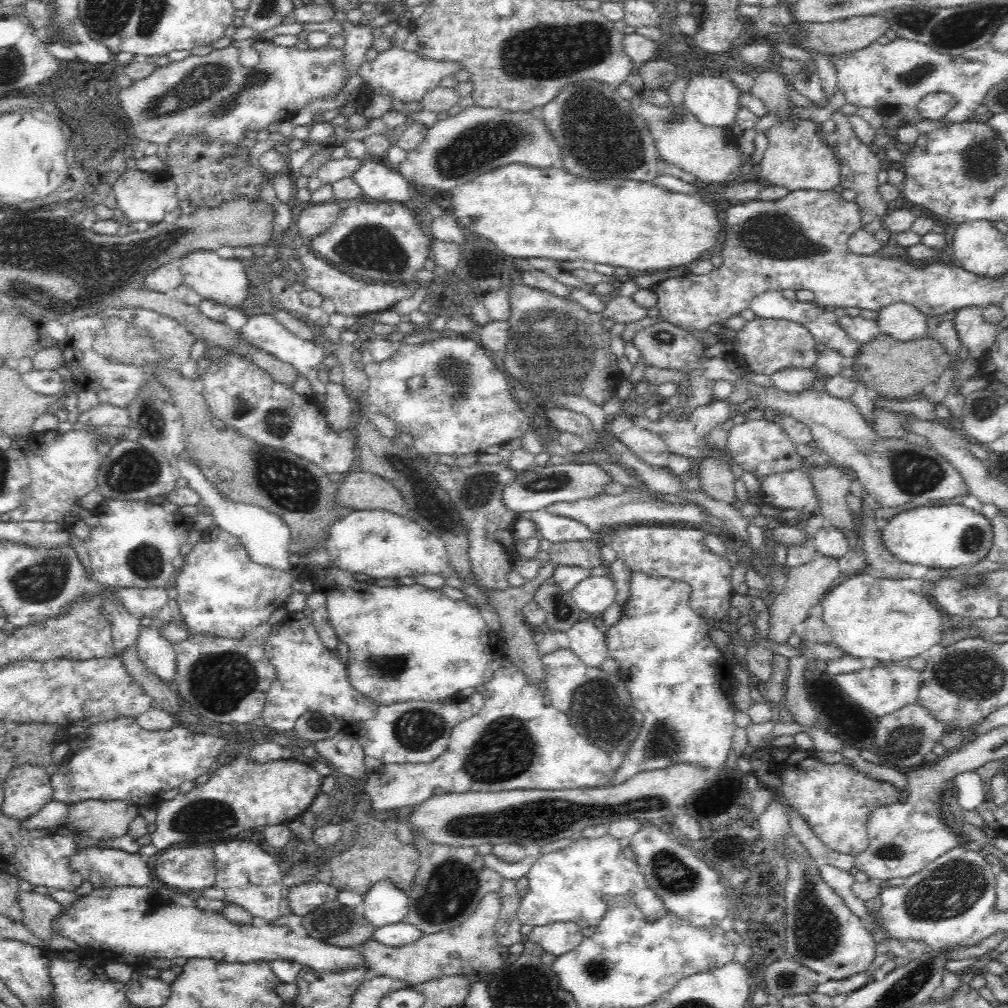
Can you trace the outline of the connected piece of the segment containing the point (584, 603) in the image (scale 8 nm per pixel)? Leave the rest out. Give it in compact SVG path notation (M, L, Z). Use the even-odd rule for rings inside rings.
M590 574L577 582L568 593L581 611L584 610L595 617L613 603L615 584L607 574L603 576Z

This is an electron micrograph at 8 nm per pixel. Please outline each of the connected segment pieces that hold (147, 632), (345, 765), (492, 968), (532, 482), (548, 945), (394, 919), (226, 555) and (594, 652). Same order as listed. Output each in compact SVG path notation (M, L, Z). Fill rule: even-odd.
M141 628L136 652L140 662L164 685L175 682L176 653L173 644L160 636L158 628Z
M340 733L334 738L320 740L314 746L320 759L338 772L352 778L366 778L369 775L364 766L364 751L354 737Z
M491 893L482 898L477 910L464 919L462 925L455 926L452 930L423 935L413 944L395 948L384 947L373 939L367 941L358 947L368 963L364 981L372 980L376 976L387 976L414 987L444 976L465 976L470 984L469 990L472 990L471 985L488 981L492 974L501 970L509 955L509 948L499 944L497 940L495 929L500 910L500 896Z
M567 462L560 466L547 465L520 474L518 480L504 490L504 503L519 513L538 511L555 502L580 502L606 496L606 486L610 482L615 481L601 464Z
M556 922L534 928L525 940L536 944L542 953L558 957L577 948L583 938L582 930L575 924Z
M380 881L370 888L359 910L376 932L384 926L404 922L409 912L409 899L403 890Z
M217 526L205 529L201 536L196 546L188 547L184 551L183 565L171 583L177 590L175 599L179 604L181 621L187 628L190 638L195 635L212 635L238 640L266 623L270 614L276 609L285 607L288 596L295 591L294 582L296 582L297 572L252 561L248 549L242 545L242 542Z
M593 619L585 622L578 622L574 624L568 632L566 632L569 638L569 648L572 649L578 658L588 666L596 667L609 656L607 655L607 642L605 639L604 629L601 626L597 626Z

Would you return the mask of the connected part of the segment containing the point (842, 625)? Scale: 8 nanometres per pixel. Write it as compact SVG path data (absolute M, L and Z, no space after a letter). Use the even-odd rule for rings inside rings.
M872 572L850 578L827 592L819 602L821 617L833 639L850 656L861 660L892 660L892 663L905 663L912 656L930 650L942 638L942 616L934 601L925 595L923 579L886 580Z

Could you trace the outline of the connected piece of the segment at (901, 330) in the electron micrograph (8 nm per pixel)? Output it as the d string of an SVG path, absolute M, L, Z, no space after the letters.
M889 304L877 313L875 321L879 332L896 342L920 340L926 334L927 318L923 312L910 304Z

